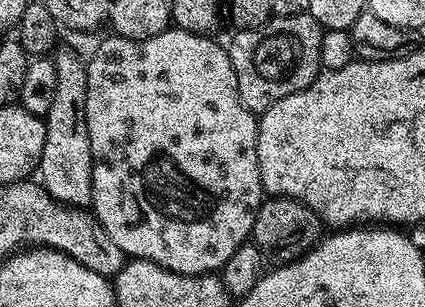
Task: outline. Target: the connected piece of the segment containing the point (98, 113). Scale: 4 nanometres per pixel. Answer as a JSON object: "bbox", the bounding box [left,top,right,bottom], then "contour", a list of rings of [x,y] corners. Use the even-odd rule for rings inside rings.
{"bbox":[87,29,263,275],"contour":[[[167,29],[155,37],[146,39],[105,39],[97,52],[87,59],[87,137],[91,137],[93,158],[92,214],[103,225],[107,237],[119,245],[127,257],[146,259],[168,271],[180,275],[208,275],[220,272],[227,257],[247,242],[255,225],[256,213],[263,200],[263,188],[257,160],[257,120],[254,112],[245,108],[239,97],[239,85],[235,81],[235,69],[224,46],[209,39],[208,34],[196,35],[190,31]]]}

